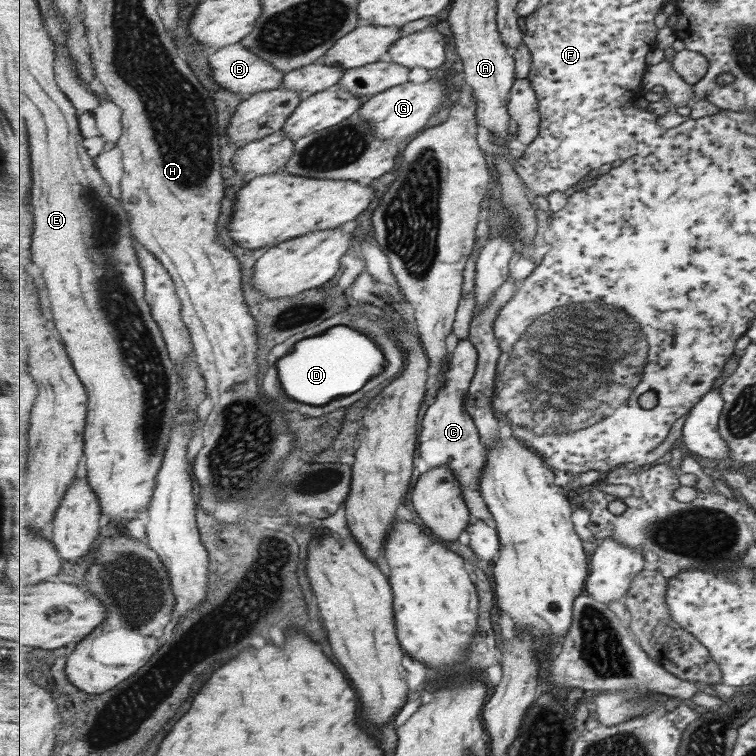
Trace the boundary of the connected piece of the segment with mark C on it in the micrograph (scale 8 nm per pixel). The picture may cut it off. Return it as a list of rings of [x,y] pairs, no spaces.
[[[469,339],[454,341],[453,358],[449,362],[449,370],[445,372],[445,386],[433,404],[427,405],[422,416],[421,452],[419,457],[425,460],[430,468],[449,466],[451,472],[461,480],[465,500],[468,501],[473,519],[485,520],[491,528],[497,528],[493,513],[481,495],[481,476],[484,475],[488,463],[488,448],[480,436],[476,421],[466,408],[469,388],[477,374],[480,353],[476,345]]]

